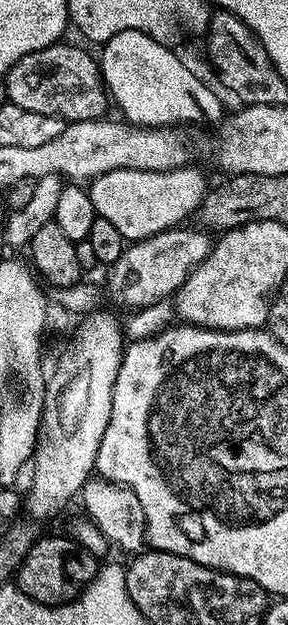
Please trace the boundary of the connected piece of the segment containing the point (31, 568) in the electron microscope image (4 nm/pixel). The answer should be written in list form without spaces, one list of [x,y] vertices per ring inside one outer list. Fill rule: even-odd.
[[[69,535],[66,536],[35,539],[34,545],[18,565],[16,586],[24,594],[28,594],[28,598],[41,604],[68,604],[71,600],[78,599],[78,595],[90,585],[90,579],[98,573],[99,557],[82,548]]]

